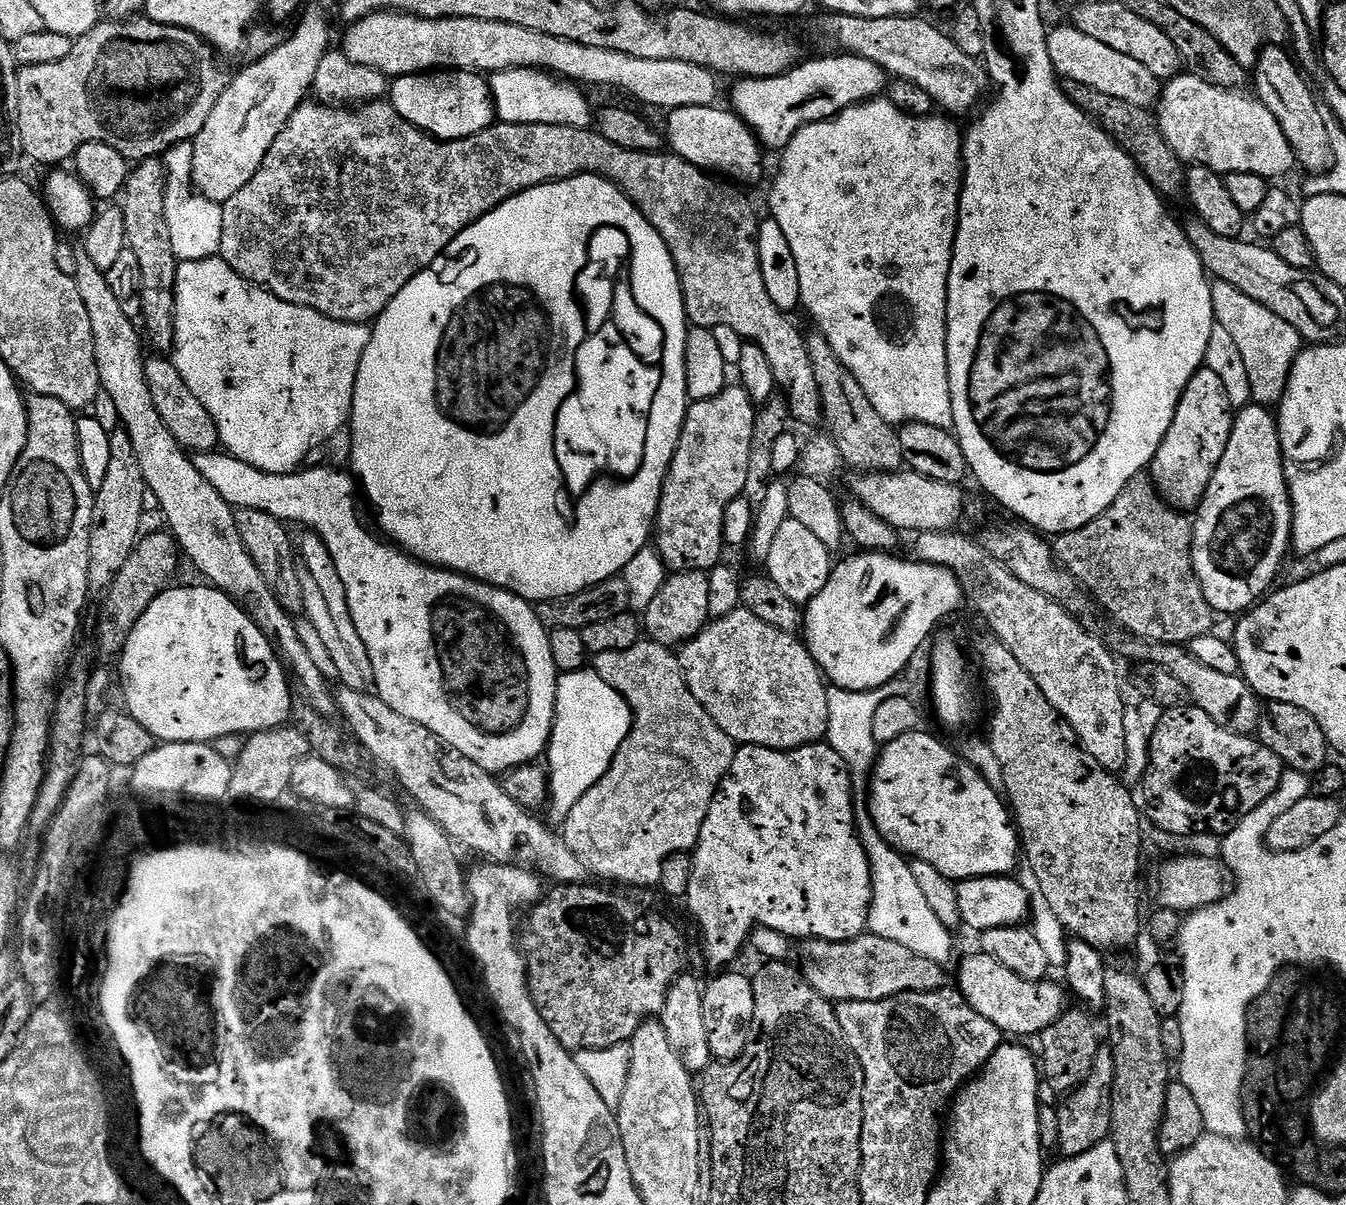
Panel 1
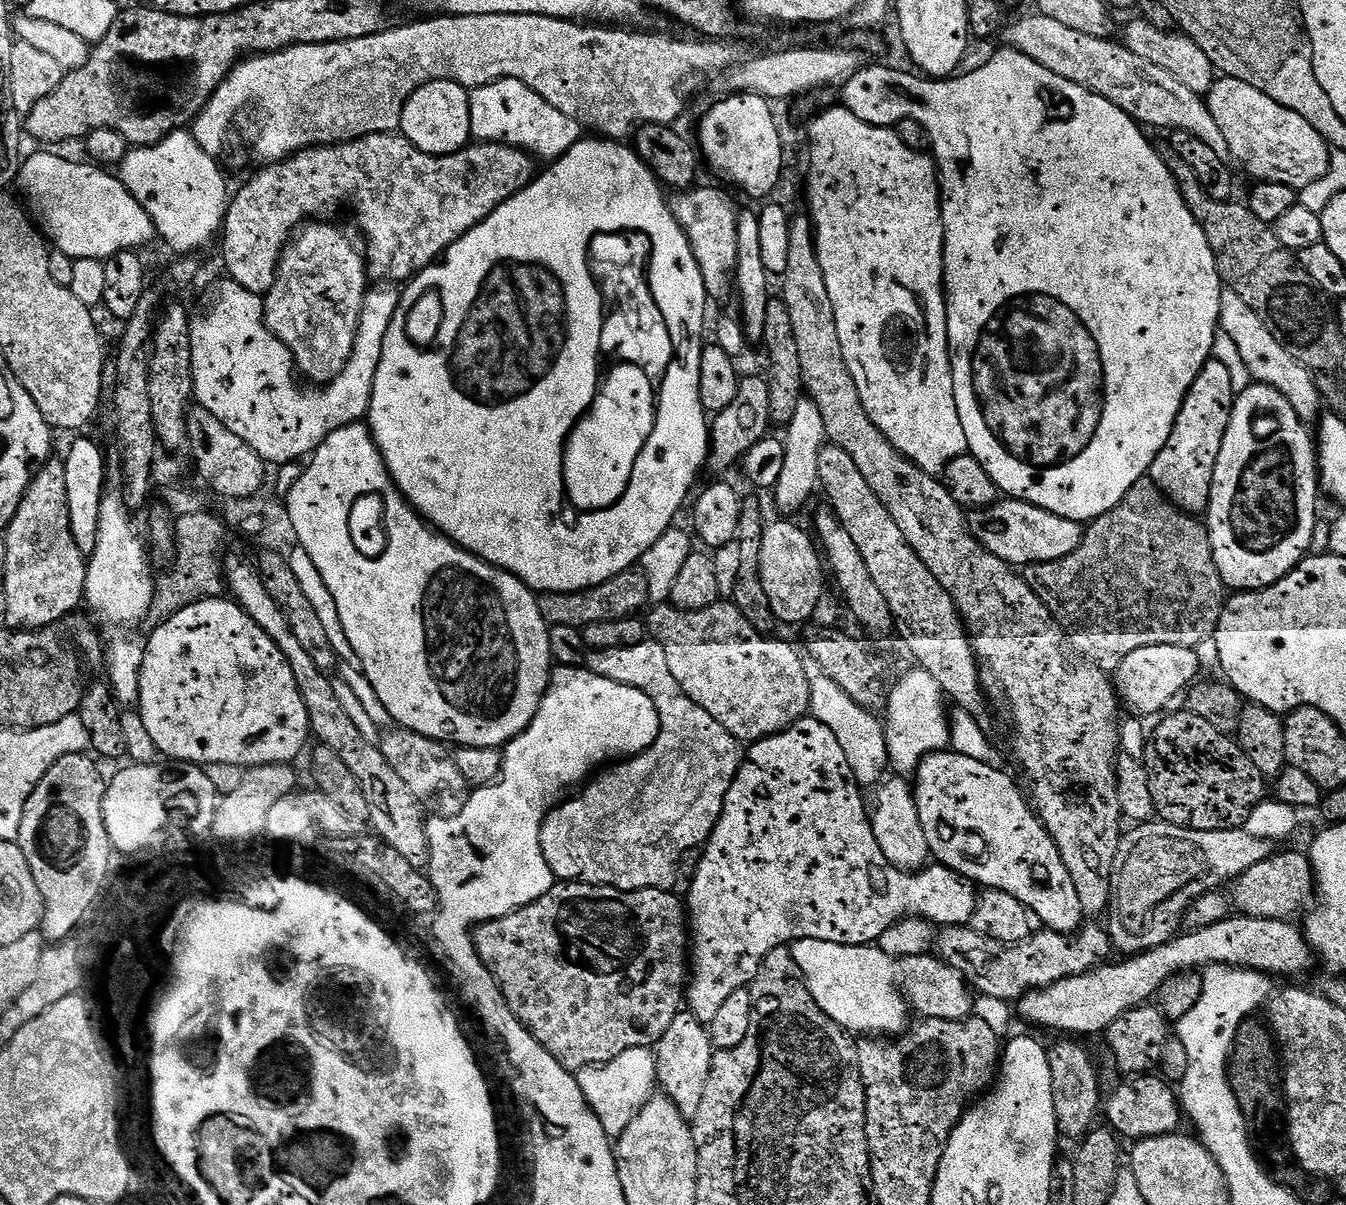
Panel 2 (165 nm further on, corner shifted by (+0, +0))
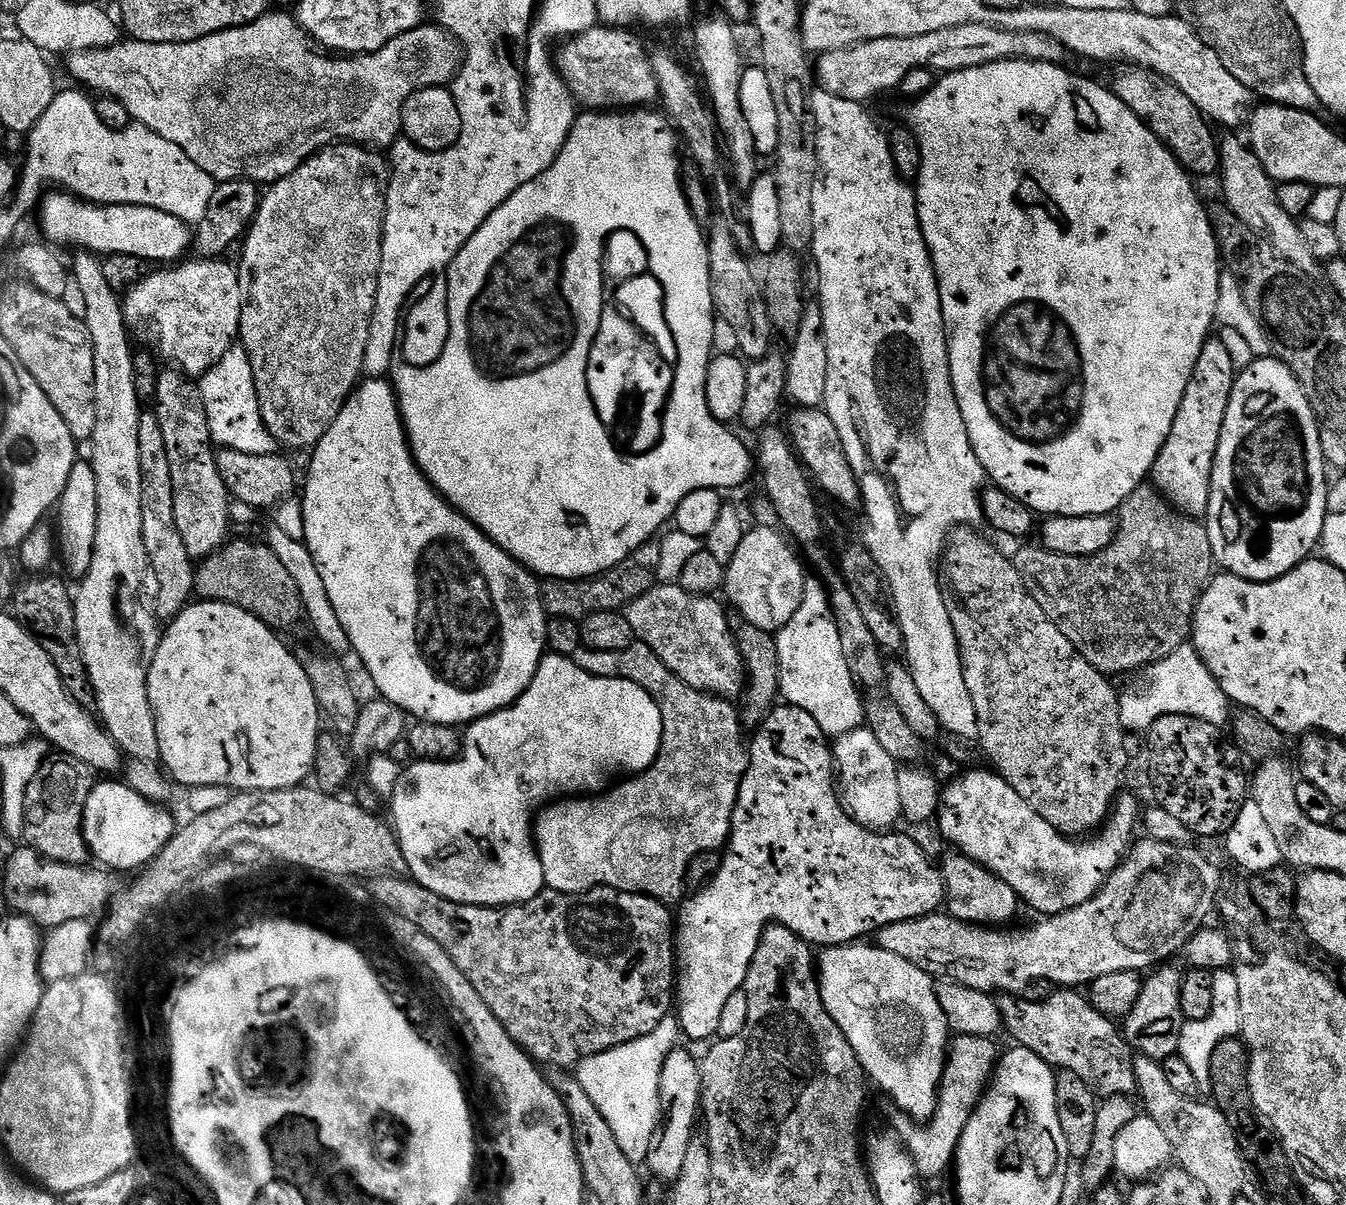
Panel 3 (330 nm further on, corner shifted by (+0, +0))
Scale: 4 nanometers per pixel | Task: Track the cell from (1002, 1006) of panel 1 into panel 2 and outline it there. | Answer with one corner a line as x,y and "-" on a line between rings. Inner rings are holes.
1233,914
1214,926
1206,926
1206,930
1177,934
1162,946
1129,955
1125,960
1128,960
1125,964
1101,963
1057,984
1033,988
1018,1001
1021,1014
1032,1024
1085,1038
1095,1032
1107,1033
1108,1027
1122,1018
1124,1012
1147,1005
1151,1001
1148,999
1159,993
1162,982
1176,972
1198,970
1209,964
1226,964
1265,974
1300,972
1314,960
1314,953
1305,933
1288,920
1259,920
1257,916

